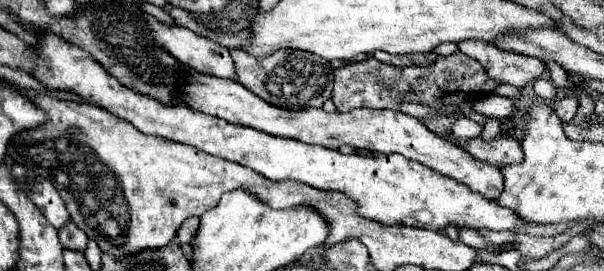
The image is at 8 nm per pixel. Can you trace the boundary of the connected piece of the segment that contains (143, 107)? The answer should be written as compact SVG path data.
M43 35L43 43L39 43L39 47L35 47L37 55L39 55L39 63L35 63L35 71L33 77L47 89L51 91L65 91L65 93L73 93L79 95L81 99L85 99L91 105L97 105L105 111L109 111L111 115L131 123L137 131L145 133L145 135L157 135L163 139L171 139L177 143L185 143L191 145L199 151L205 151L209 155L239 163L243 167L249 167L257 173L261 173L263 177L267 177L269 181L285 181L285 179L293 179L293 181L301 181L305 185L311 185L315 189L321 191L339 191L343 195L347 195L349 199L355 199L357 203L357 211L359 215L383 223L383 225L407 225L407 227L419 227L419 229L431 229L431 231L441 231L447 229L447 225L455 225L457 229L493 229L493 231L517 231L517 233L529 233L535 237L555 237L559 233L569 231L575 223L559 223L559 225L535 225L535 223L527 223L523 219L519 219L515 215L515 211L505 209L501 205L497 205L491 199L485 199L479 193L473 193L469 187L447 179L427 167L423 167L417 161L409 161L403 155L373 155L373 157L361 157L361 155L341 155L335 149L329 147L321 147L321 145L307 145L295 139L285 139L285 137L275 137L251 127L243 127L243 125L233 125L225 119L207 115L207 113L199 113L193 111L185 105L165 105L149 95L141 95L125 85L121 85L113 75L109 75L103 67L99 67L99 63L95 63L95 59L91 59L91 55L87 55L85 51L79 51L79 47L71 47L67 41L59 39L57 35Z

